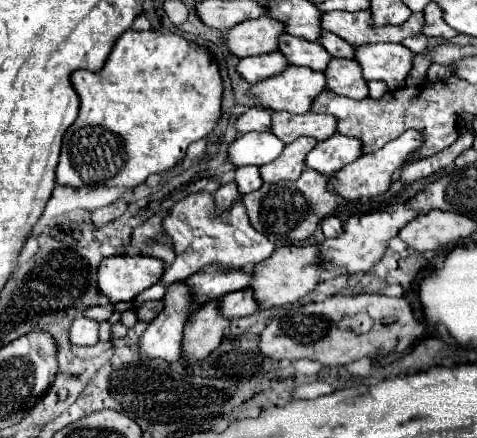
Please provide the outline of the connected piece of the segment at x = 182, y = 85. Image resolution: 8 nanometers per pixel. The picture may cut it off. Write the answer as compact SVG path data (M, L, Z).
M127 30L107 58L101 72L77 70L71 76L73 88L81 98L77 120L63 136L61 158L57 166L57 182L65 186L123 186L135 188L151 174L173 168L185 158L191 142L205 138L221 118L223 78L211 54L179 34L161 34L157 30L137 32Z

